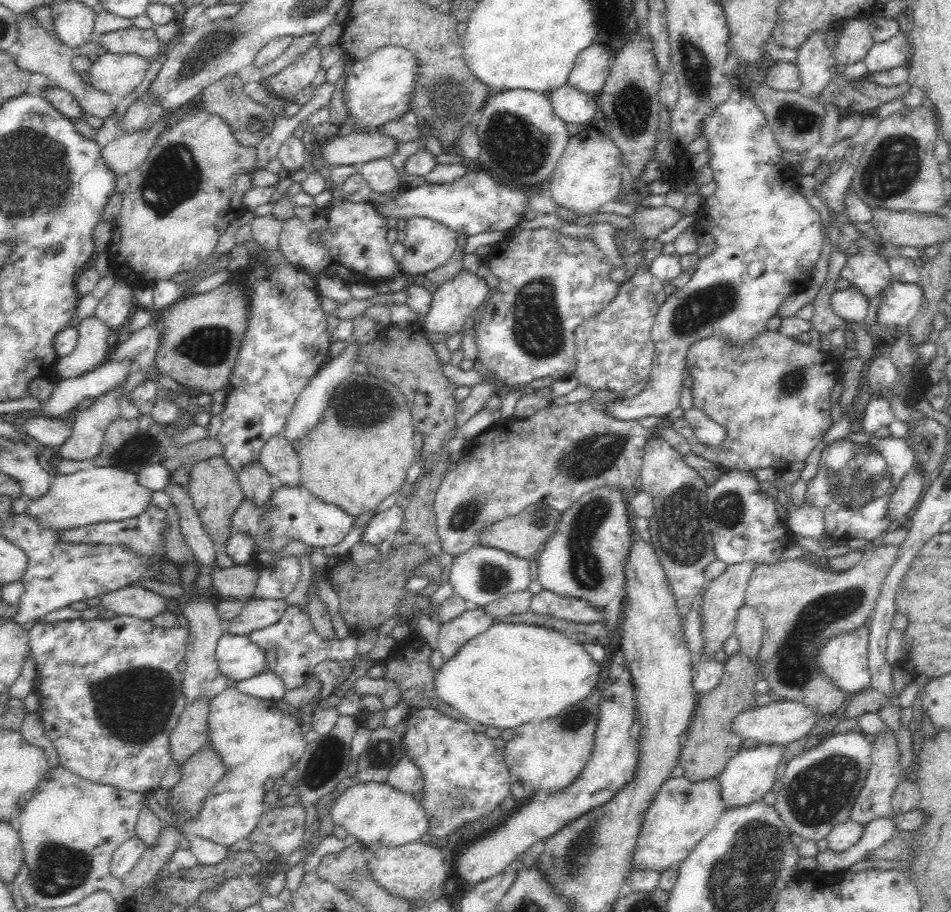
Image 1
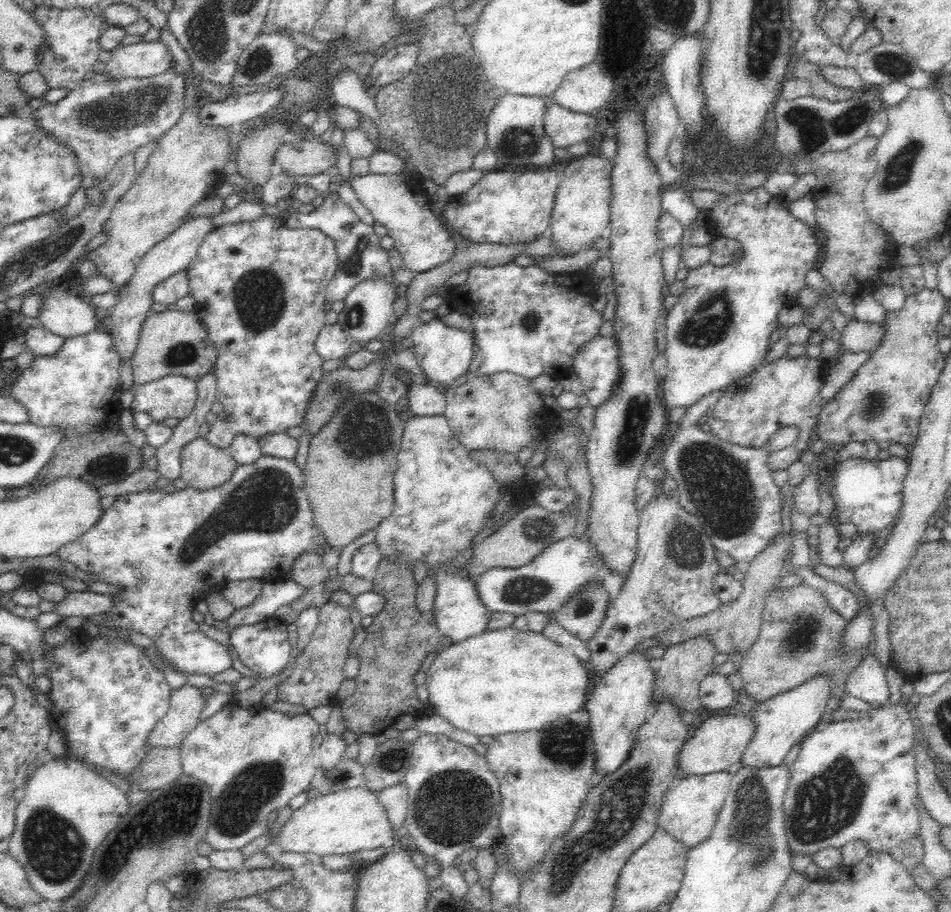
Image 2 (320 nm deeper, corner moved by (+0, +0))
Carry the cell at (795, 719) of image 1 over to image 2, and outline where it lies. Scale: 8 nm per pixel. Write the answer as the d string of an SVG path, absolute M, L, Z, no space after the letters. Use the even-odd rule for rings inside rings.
M738 714L728 716L712 716L704 720L693 734L687 737L686 742L680 746L678 754L676 754L676 765L678 765L678 778L684 778L690 775L703 775L727 770L727 768L738 760L741 760L745 751L745 746L749 740L752 740L754 734L754 721L745 715L739 717Z

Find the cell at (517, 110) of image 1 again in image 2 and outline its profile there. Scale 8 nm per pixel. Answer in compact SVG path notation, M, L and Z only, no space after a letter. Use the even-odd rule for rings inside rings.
M504 94L499 98L500 102L495 104L492 114L488 116L486 124L487 142L499 160L497 170L502 166L510 164L506 170L516 170L516 168L526 168L526 165L542 165L554 162L554 145L544 133L543 116L547 109L547 101L539 96L524 96L517 94Z

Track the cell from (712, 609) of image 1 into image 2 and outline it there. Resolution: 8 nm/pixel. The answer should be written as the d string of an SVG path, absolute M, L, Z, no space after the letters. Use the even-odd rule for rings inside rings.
M694 637L684 642L670 645L666 649L661 666L655 671L656 684L654 686L652 700L653 708L662 701L670 701L676 705L676 709L682 713L697 711L701 706L699 699L700 684L710 674L712 670L712 660L716 656L717 650L714 643L706 637Z

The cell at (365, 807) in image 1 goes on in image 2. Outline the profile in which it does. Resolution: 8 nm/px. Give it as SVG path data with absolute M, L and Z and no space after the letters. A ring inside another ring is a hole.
M356 787L309 798L303 806L293 810L281 827L276 842L289 853L323 857L352 852L358 855L361 850L389 846L395 839L386 809L378 801L377 793L366 787Z

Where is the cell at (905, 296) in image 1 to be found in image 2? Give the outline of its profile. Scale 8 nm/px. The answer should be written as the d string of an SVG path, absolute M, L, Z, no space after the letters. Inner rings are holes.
M851 320L841 332L840 348L846 353L871 352L879 344L884 334L884 324L876 325Z

